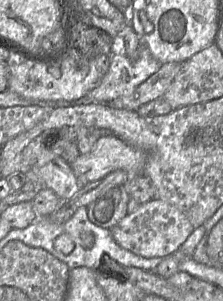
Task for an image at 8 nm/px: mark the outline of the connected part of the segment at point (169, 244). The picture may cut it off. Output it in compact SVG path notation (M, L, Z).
M158 198L141 204L110 229L114 240L122 248L144 258L164 257L175 253L193 230L194 227L179 209Z

